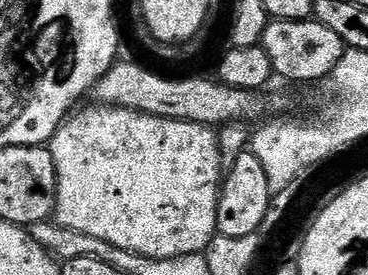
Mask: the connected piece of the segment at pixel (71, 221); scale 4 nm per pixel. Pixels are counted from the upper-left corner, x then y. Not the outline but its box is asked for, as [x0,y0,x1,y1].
[47,106,223,259]

